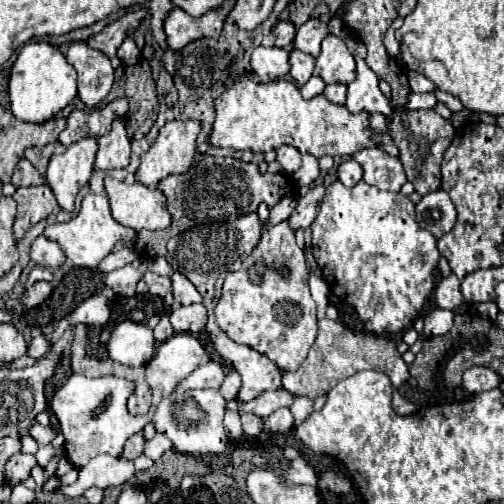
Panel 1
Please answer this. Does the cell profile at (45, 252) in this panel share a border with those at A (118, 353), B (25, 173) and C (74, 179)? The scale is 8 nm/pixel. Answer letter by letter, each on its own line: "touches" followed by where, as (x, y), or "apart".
A: apart
B: apart
C: apart

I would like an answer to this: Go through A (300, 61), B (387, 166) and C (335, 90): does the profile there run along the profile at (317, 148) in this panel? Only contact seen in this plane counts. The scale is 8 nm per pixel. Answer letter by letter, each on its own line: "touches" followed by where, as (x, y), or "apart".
A: touches (295, 84)
B: touches (362, 149)
C: touches (332, 102)

